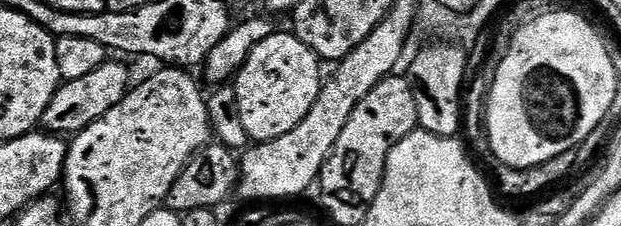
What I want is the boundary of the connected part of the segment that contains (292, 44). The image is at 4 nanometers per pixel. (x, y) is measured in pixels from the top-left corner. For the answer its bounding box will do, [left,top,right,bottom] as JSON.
[235,30,322,141]

